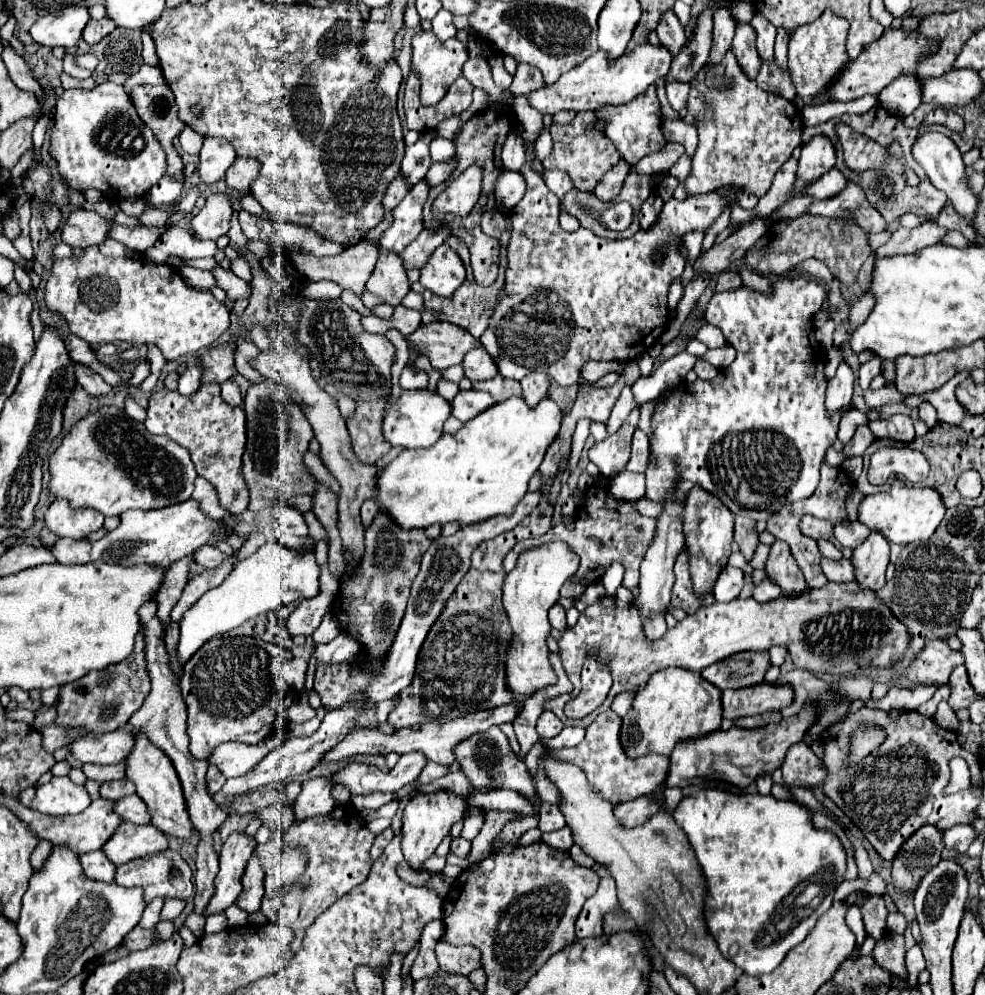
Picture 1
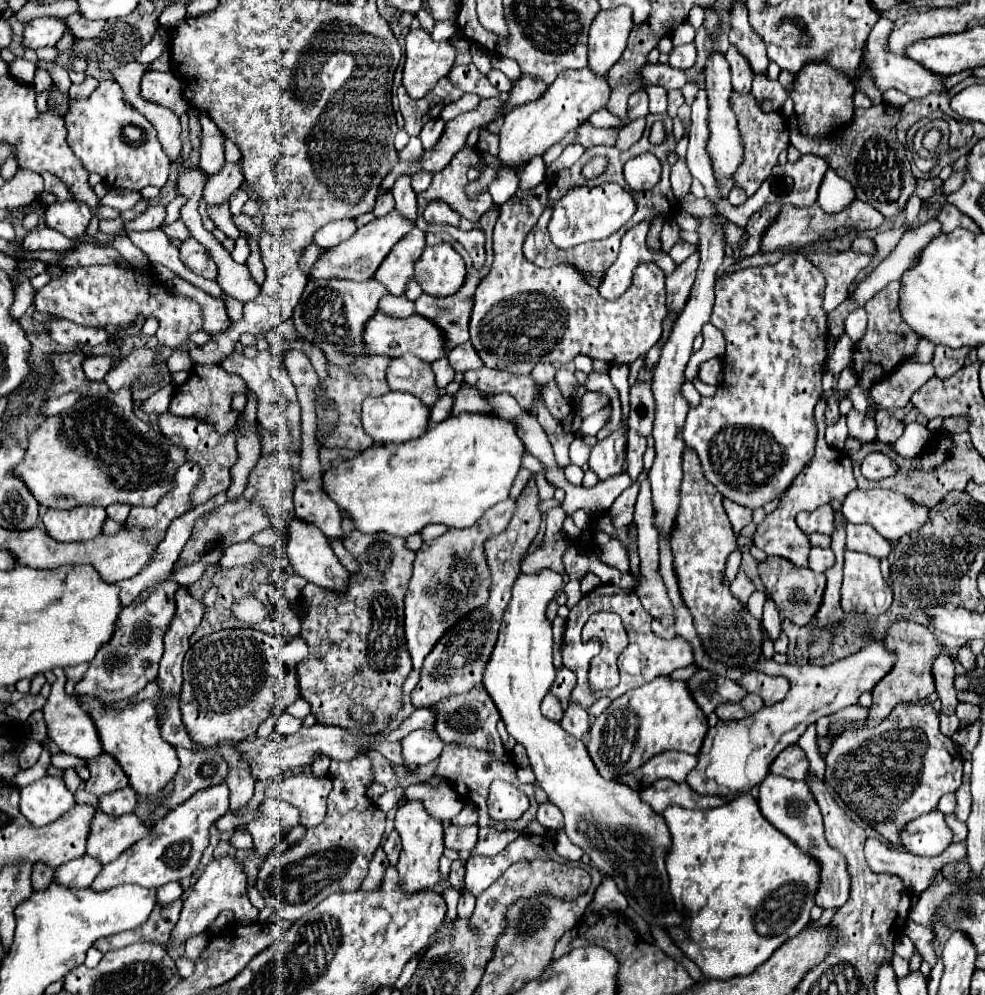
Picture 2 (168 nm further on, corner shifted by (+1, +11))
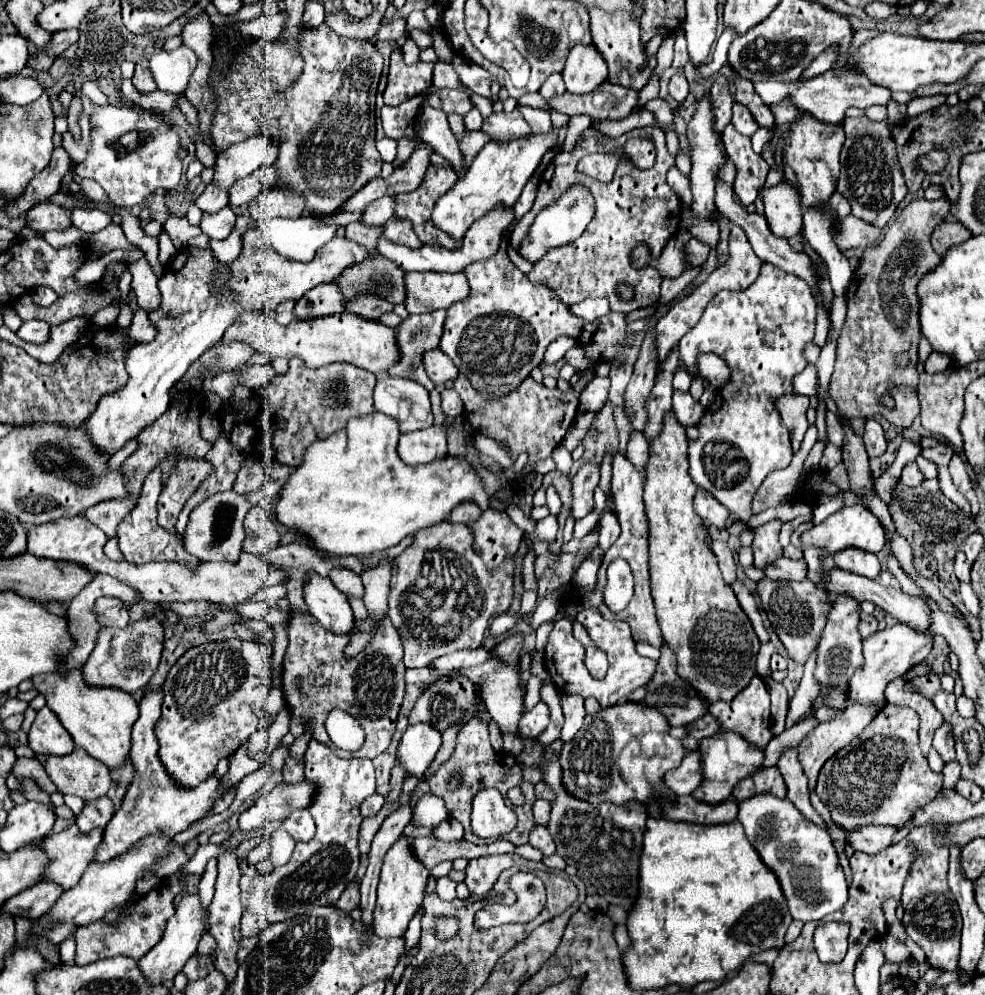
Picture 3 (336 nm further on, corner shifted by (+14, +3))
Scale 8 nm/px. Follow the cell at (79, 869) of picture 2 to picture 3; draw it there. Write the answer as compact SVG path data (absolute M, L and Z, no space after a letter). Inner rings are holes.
M42 880L32 888L26 888L24 892L12 896L12 900L4 904L4 910L10 912L12 916L40 918L56 904L56 900L62 894L64 894L64 888L60 884L54 884L52 880Z

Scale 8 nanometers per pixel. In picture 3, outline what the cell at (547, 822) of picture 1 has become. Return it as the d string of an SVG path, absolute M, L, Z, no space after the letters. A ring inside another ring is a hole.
M536 824L536 826L532 828L532 832L530 832L530 844L532 844L534 848L540 848L540 850L544 852L544 856L554 854L554 850L556 850L554 840L552 840L548 828L546 828L546 826L540 826L540 824Z

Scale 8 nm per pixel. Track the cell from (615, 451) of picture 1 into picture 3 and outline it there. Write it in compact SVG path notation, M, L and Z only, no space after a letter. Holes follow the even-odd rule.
M584 462L580 464L576 476L572 478L572 514L574 518L584 518L594 508L594 488L600 482L600 464L596 462Z

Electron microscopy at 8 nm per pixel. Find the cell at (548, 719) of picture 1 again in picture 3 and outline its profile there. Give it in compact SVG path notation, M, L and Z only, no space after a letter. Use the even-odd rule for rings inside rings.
M538 702L532 710L524 714L524 720L520 720L520 732L524 732L526 736L538 736L548 726L548 720L548 706L544 702Z

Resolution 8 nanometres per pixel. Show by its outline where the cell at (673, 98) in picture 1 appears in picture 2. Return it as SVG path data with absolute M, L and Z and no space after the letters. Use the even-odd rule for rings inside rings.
M671 90L671 92L667 94L667 114L669 114L671 118L675 118L679 106L681 106L683 102L685 102L685 98L683 98L681 90Z

